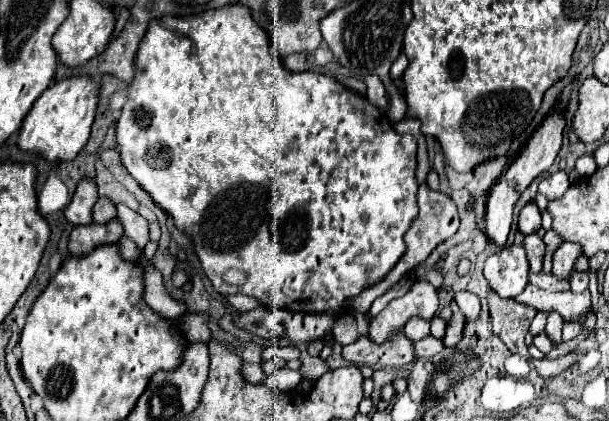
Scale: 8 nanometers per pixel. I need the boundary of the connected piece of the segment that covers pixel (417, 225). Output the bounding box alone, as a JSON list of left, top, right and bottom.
[349,184,459,312]

